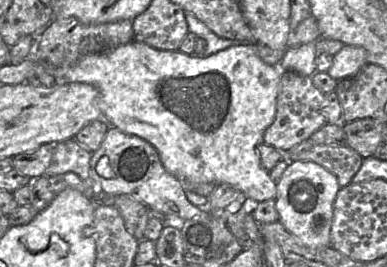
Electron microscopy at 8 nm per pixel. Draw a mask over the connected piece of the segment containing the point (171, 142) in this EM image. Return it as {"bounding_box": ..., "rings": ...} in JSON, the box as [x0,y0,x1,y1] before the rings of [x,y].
{"bounding_box":[52,41,280,202],"rings":[[[133,41],[52,70],[56,83],[94,85],[99,92],[99,108],[104,120],[149,142],[157,150],[166,171],[178,180],[216,185],[227,183],[257,202],[276,199],[277,184],[262,166],[257,146],[263,143],[264,132],[275,119],[280,69],[260,58],[257,43],[232,46],[206,57],[195,57]]]}

